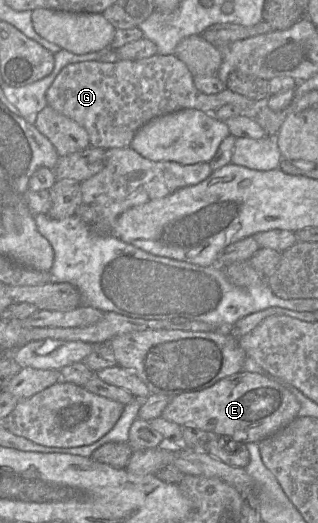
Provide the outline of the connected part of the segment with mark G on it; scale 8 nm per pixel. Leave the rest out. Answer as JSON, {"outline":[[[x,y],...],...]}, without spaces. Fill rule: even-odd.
{"outline":[[[156,54],[140,60],[118,60],[116,62],[101,62],[90,60],[71,63],[62,68],[46,92],[47,106],[69,117],[86,129],[90,146],[111,149],[129,147],[140,127],[147,122],[184,109],[198,109],[214,114],[217,109],[226,104],[233,104],[245,112],[254,104],[254,100],[224,89],[218,94],[204,94],[193,82],[194,75],[188,67],[174,54]]]}

